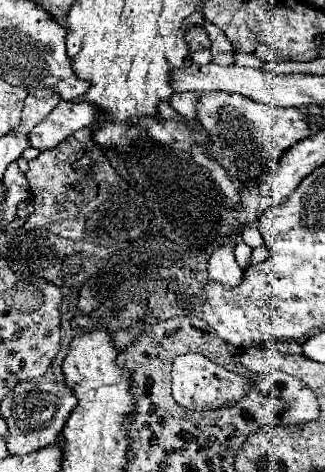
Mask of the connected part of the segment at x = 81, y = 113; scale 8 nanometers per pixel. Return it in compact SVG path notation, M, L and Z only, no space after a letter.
M60 102L44 122L40 122L40 132L30 134L30 146L42 150L58 146L64 138L74 134L76 130L88 126L92 128L102 116L102 110L98 106L92 106L90 102Z

